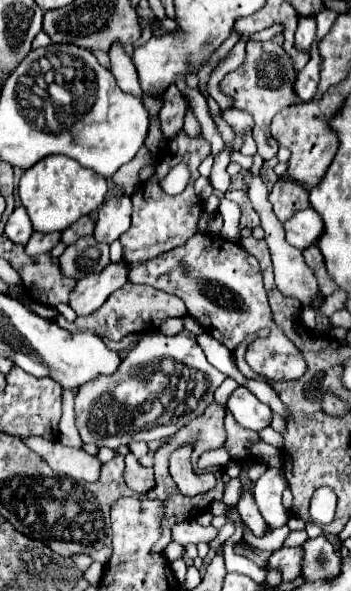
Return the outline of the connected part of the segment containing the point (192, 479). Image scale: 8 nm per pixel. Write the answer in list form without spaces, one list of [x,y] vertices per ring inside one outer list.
[[[185,444],[179,450],[175,450],[171,454],[169,460],[169,472],[171,478],[175,480],[175,484],[179,486],[179,490],[185,496],[197,496],[197,494],[205,494],[207,490],[211,490],[215,486],[215,476],[209,472],[195,472],[191,466],[191,446]]]

